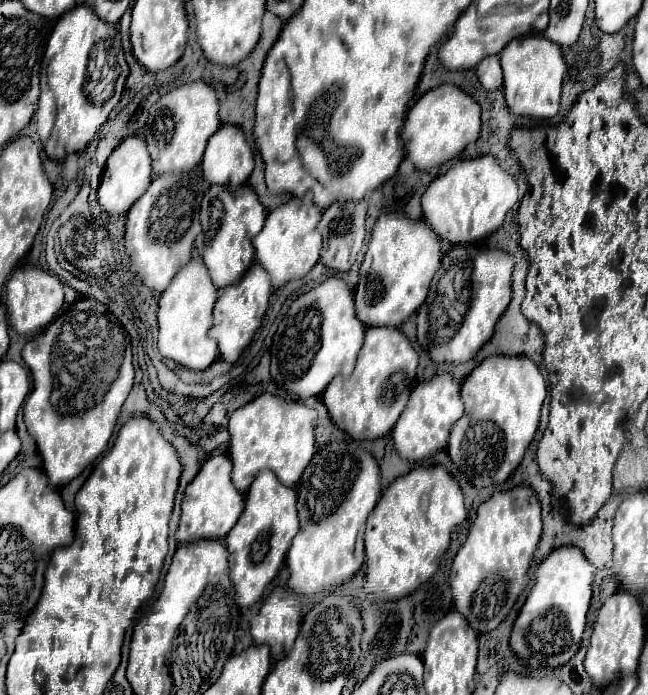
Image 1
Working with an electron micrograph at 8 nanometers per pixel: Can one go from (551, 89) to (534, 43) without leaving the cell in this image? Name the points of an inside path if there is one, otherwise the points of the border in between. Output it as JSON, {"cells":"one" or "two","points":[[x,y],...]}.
{"cells":"one","points":[[548,84]]}

